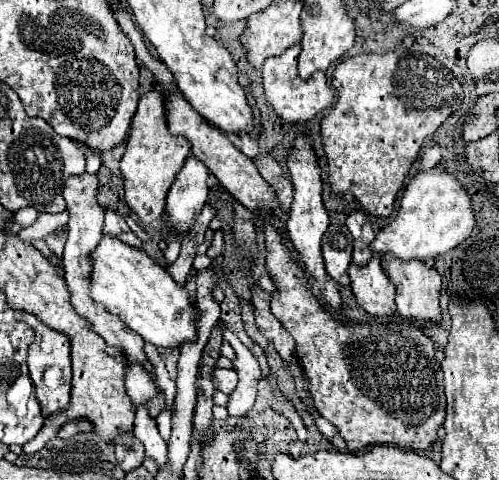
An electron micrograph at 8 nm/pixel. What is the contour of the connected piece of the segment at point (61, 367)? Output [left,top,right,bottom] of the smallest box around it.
[27,325,71,419]

